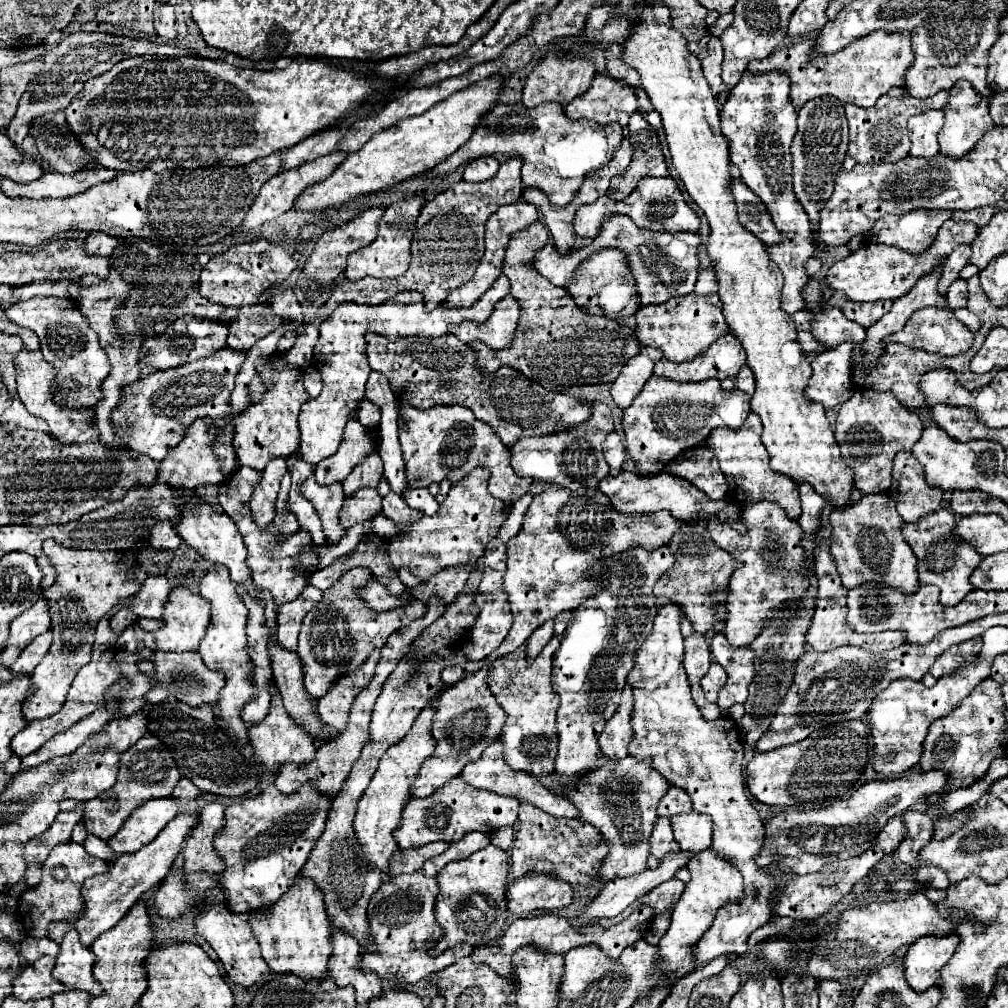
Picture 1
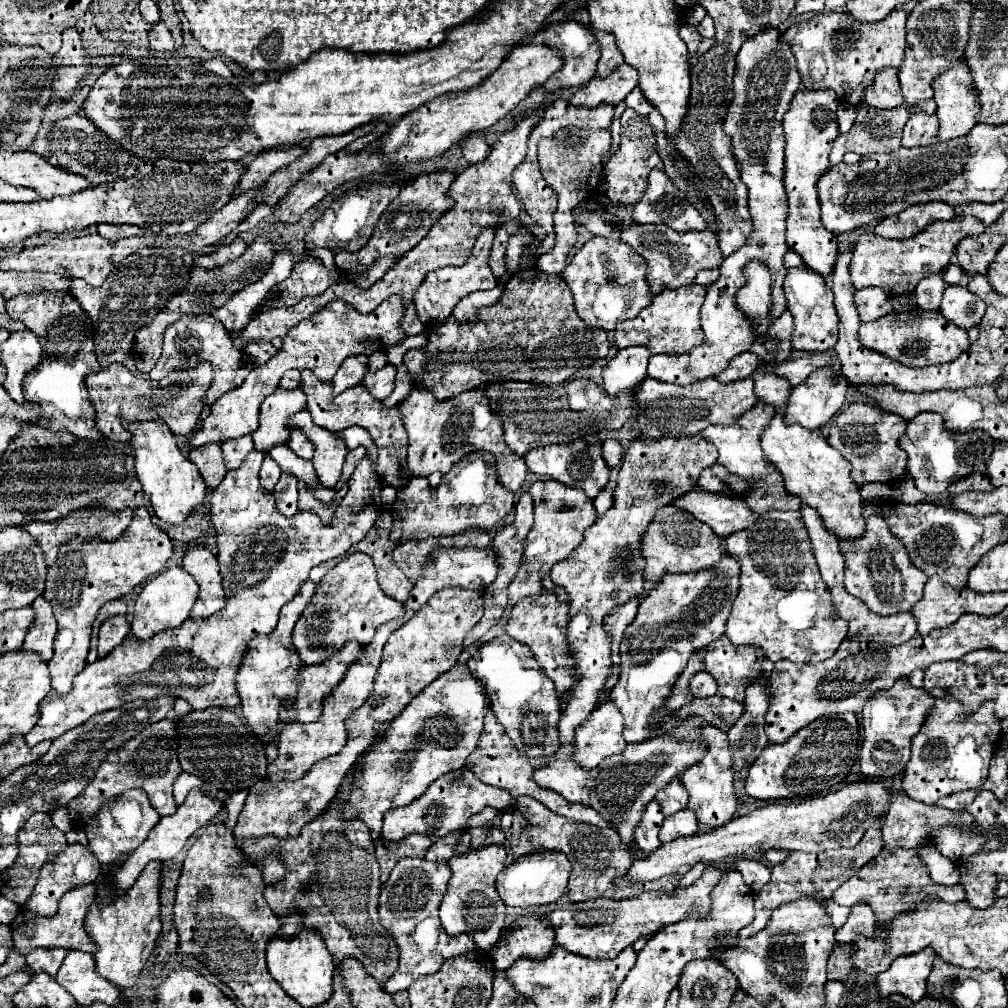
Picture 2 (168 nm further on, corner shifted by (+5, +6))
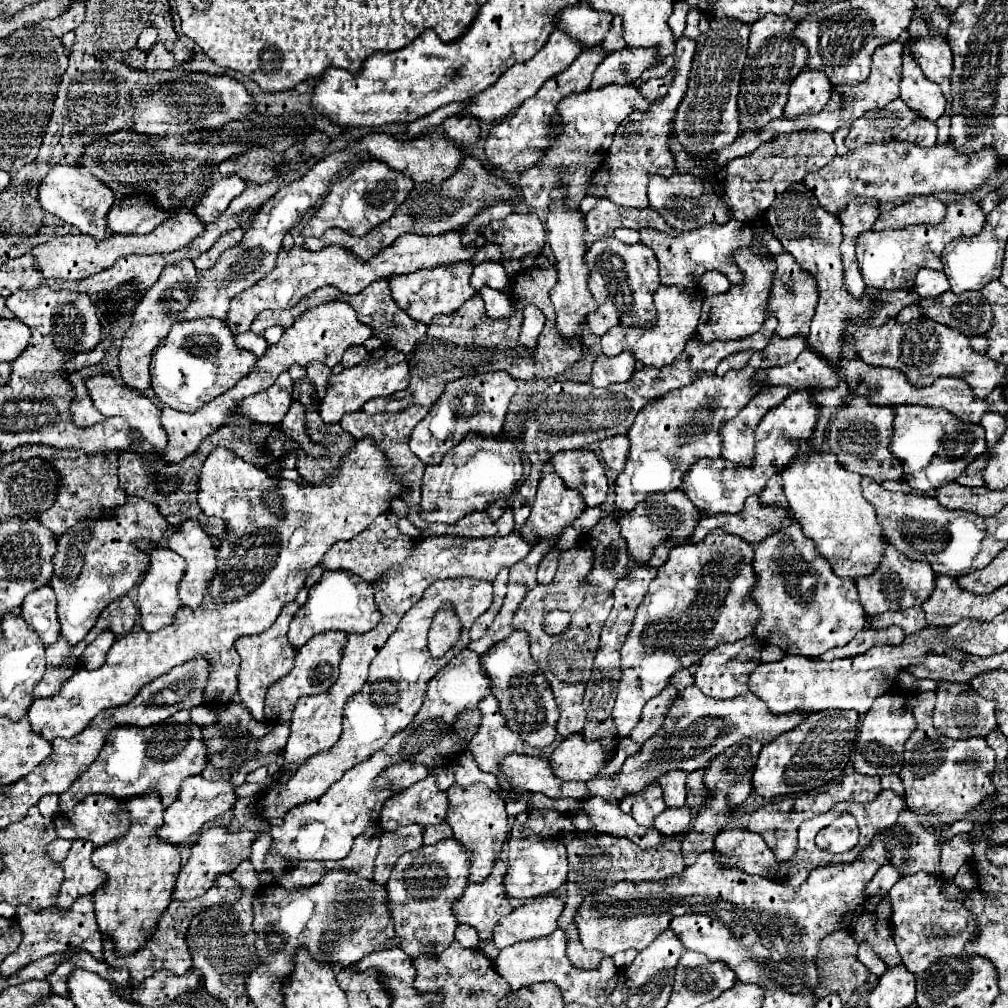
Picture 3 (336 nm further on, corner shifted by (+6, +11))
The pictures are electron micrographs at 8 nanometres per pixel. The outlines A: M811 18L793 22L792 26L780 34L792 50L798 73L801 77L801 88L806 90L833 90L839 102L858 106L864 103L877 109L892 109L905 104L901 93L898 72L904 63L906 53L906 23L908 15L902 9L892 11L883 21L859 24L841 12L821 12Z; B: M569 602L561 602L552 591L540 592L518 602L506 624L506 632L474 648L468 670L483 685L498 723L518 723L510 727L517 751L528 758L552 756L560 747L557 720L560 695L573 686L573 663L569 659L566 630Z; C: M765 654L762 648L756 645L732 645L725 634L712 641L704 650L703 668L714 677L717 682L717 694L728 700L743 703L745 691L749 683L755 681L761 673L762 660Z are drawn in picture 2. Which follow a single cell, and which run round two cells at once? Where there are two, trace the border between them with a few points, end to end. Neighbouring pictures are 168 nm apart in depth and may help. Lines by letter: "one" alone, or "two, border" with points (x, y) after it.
A: two, border (898, 70), (892, 67), (885, 67), (880, 71), (866, 88), (861, 102)
B: two, border (505, 633), (527, 646), (560, 694)
C: one

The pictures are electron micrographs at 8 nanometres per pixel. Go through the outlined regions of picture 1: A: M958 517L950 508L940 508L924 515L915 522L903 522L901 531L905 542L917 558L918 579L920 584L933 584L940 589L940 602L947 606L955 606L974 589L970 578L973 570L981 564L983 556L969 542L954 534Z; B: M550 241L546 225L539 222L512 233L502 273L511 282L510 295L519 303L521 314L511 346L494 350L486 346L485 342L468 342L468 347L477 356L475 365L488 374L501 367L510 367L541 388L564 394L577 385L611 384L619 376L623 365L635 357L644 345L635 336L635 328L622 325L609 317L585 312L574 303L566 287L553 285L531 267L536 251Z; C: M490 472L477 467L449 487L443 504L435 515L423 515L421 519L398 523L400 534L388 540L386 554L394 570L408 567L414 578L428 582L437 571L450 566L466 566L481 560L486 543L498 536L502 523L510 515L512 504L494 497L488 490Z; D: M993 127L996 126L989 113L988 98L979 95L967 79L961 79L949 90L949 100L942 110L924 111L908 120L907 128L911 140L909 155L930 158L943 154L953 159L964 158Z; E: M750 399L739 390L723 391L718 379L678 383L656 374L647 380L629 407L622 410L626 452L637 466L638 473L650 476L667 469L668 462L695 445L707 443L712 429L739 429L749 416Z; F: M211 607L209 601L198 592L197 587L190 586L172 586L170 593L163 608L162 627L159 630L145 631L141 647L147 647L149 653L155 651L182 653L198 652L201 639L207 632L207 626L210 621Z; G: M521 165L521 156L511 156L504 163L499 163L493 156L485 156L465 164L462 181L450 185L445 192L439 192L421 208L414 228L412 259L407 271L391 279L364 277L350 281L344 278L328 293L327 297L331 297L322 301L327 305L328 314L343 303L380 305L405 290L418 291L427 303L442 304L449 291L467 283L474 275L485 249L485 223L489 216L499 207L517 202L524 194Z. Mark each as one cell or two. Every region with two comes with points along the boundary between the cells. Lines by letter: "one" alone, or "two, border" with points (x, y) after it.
A: one
B: one
C: one
D: two, border (942, 110), (944, 120), (937, 133), (940, 153)
E: one
F: one
G: two, border (500, 163), (496, 173), (488, 179), (478, 182), (462, 180)

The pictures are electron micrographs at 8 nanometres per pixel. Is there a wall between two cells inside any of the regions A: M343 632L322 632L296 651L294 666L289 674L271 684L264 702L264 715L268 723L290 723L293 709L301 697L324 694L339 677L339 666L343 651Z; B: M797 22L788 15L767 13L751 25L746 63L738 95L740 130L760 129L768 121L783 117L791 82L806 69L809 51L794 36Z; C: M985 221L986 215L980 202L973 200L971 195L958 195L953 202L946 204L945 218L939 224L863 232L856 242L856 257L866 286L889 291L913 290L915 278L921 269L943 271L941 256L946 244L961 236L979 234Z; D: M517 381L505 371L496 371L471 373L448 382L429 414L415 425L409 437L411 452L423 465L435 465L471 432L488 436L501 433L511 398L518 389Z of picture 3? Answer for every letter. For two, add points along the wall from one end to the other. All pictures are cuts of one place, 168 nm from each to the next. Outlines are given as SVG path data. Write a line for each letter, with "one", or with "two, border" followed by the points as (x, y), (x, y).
A: one
B: one
C: one
D: one

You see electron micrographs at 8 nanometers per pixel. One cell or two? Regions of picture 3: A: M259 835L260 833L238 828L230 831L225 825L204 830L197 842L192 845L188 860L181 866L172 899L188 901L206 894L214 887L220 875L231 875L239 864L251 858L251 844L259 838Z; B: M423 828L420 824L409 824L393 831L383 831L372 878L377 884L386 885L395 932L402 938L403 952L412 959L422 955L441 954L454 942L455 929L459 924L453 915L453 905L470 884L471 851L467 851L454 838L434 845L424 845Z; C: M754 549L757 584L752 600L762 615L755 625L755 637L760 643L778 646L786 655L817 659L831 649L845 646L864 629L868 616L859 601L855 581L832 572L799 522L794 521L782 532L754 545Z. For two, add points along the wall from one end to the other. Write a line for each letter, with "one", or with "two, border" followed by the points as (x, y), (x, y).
A: one
B: two, border (423, 845), (406, 851), (398, 858), (389, 874), (386, 885)
C: one

